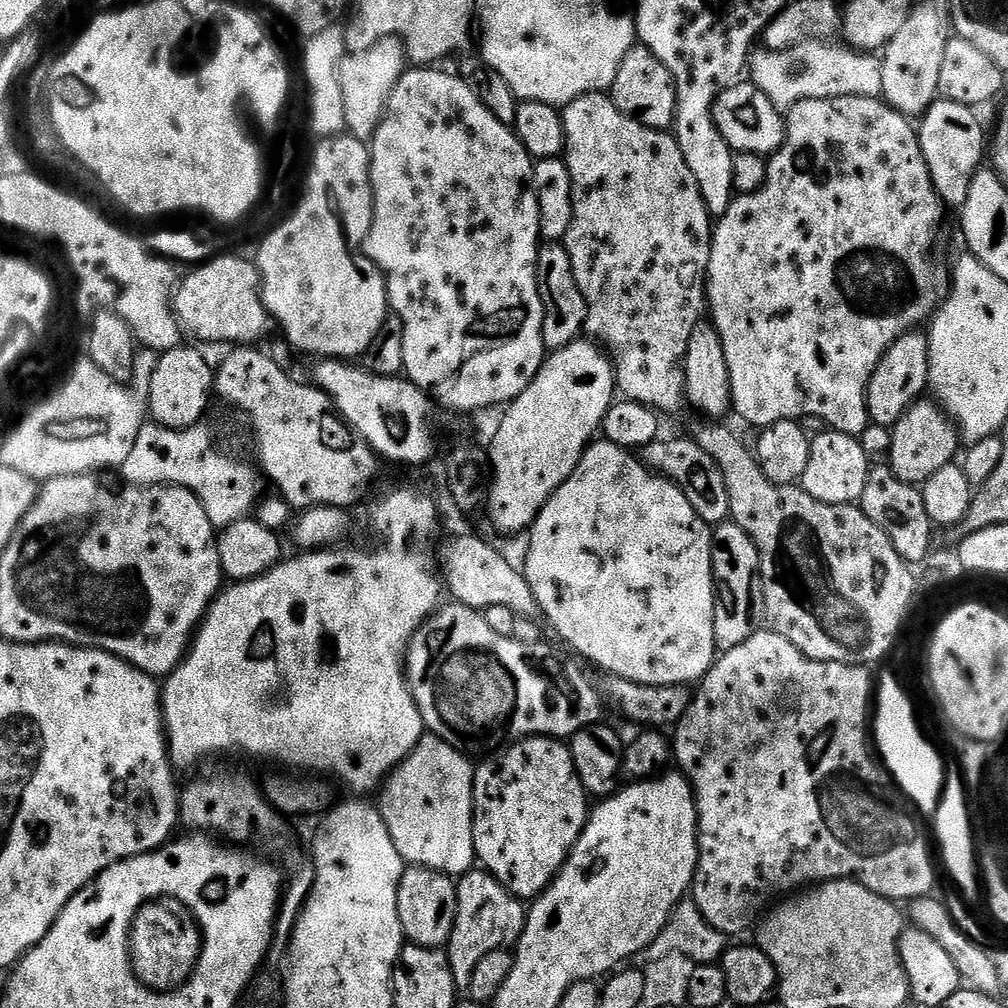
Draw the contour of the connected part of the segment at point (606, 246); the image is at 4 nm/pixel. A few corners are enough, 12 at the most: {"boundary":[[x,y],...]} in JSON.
{"boundary":[[563,105],[563,238],[619,395],[685,411],[713,217],[671,131]]}

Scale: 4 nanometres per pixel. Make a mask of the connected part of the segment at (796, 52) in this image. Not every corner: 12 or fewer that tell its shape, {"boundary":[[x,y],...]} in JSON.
{"boundary":[[819,38],[756,50],[750,80],[781,110],[883,97],[883,59]]}

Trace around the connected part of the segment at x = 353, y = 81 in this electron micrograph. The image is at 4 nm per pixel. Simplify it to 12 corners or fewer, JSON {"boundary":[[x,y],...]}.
{"boundary":[[384,36],[337,63],[344,126],[371,141],[406,70]]}

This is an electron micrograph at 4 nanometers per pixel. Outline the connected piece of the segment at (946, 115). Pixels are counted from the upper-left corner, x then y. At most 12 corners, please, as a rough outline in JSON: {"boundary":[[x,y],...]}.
{"boundary":[[937,98],[918,124],[934,190],[953,210],[986,160],[969,105]]}

